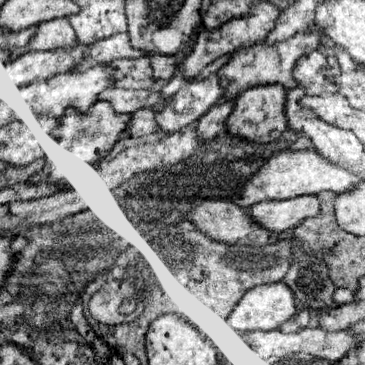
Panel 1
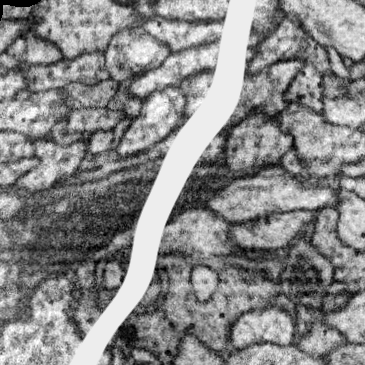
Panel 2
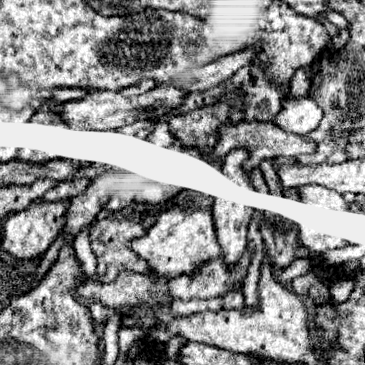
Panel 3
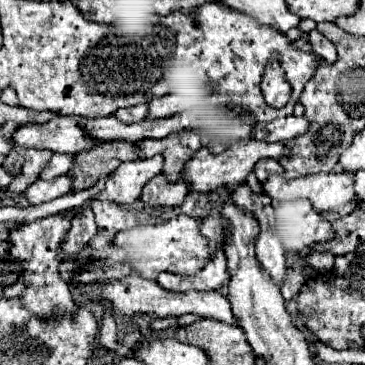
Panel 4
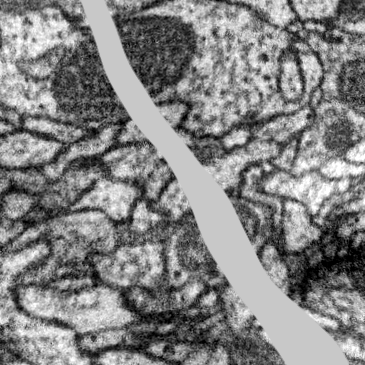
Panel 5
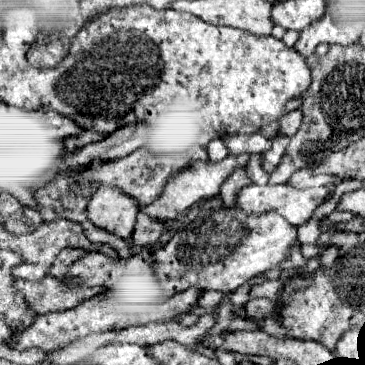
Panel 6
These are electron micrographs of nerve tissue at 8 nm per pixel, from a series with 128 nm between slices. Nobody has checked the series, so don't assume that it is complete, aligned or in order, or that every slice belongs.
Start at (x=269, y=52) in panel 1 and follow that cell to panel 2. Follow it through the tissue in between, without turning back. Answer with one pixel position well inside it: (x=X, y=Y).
(x=265, y=92)

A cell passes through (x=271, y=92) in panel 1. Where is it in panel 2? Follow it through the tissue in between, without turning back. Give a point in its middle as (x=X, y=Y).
(x=255, y=142)

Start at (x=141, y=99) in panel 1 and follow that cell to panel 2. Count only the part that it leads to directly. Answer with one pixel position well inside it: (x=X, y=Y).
(x=88, y=121)

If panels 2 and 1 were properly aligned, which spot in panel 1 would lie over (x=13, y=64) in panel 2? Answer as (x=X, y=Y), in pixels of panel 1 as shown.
(x=28, y=54)

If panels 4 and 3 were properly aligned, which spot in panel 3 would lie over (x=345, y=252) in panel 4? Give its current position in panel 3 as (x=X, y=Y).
(x=340, y=268)

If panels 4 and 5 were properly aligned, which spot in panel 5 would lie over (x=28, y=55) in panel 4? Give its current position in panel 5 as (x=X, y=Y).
(x=20, y=60)

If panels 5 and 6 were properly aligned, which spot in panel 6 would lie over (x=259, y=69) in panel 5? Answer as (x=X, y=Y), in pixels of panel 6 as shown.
(x=242, y=78)

